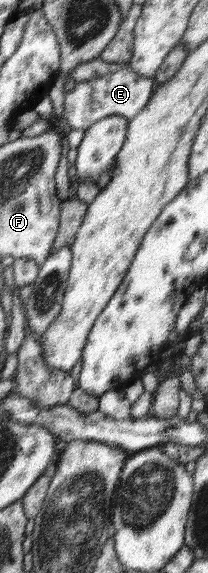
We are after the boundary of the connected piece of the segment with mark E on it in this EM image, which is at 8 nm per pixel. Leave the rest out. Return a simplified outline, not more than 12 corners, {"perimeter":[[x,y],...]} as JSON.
{"perimeter":[[124,67],[76,83],[63,121],[87,130],[108,116],[132,119],[154,78]]}

